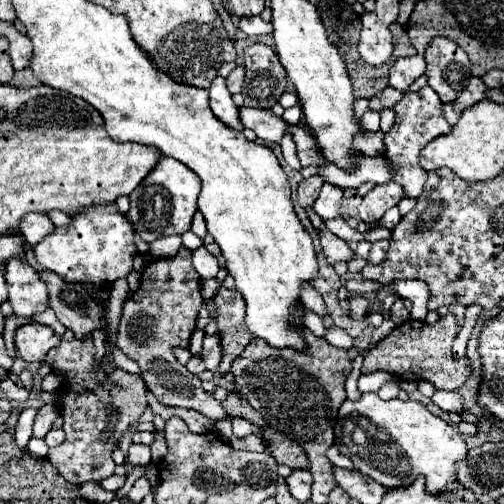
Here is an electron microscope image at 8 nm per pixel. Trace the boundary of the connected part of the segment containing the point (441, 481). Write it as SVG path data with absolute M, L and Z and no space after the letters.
M362 394L358 402L346 400L340 406L338 422L342 434L334 436L338 450L354 462L358 472L374 478L386 488L408 488L416 476L424 476L426 492L446 494L448 484L458 480L456 464L468 458L468 446L462 434L458 434L446 420L430 414L422 404L412 400L384 402L378 394Z

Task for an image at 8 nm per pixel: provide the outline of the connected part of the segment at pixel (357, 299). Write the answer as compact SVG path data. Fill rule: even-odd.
M354 296L350 298L350 316L360 320L368 314L368 300L364 296Z

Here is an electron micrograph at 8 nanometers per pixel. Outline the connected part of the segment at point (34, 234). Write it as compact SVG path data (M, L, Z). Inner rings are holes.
M28 214L20 220L20 234L30 246L38 244L52 230L54 230L54 224L46 214Z

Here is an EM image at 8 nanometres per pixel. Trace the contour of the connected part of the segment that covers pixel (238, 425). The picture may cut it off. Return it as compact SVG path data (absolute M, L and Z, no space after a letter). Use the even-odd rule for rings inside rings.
M234 418L234 436L236 438L246 438L250 436L252 432L256 432L256 428L248 422L248 420L242 420L242 418Z

